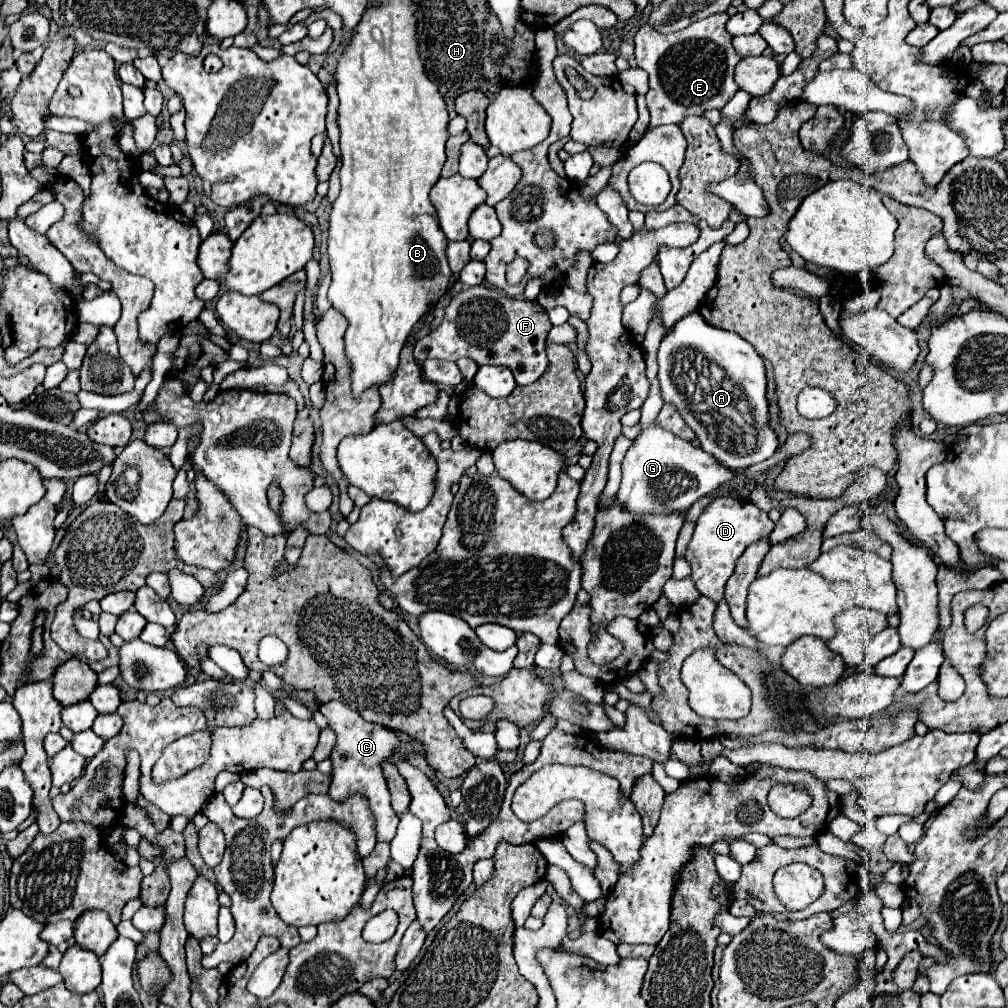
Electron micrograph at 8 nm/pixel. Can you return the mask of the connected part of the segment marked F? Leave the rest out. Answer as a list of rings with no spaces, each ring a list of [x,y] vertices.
[[[476,285],[476,287],[470,287],[470,289],[466,287],[458,295],[452,297],[450,305],[444,311],[442,323],[434,331],[430,331],[426,337],[416,341],[414,359],[418,363],[422,363],[424,359],[458,361],[462,357],[470,357],[478,365],[504,365],[514,373],[518,385],[530,385],[548,367],[544,341],[546,341],[546,335],[548,335],[550,329],[552,329],[552,323],[550,323],[546,311],[538,305],[538,301],[526,301],[526,299],[516,299],[516,297],[502,295],[496,287],[484,287],[484,285]]]

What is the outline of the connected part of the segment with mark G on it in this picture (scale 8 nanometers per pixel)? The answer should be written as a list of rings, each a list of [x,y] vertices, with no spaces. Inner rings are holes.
[[[655,315],[649,323],[648,330],[642,341],[644,357],[648,359],[648,379],[650,379],[650,395],[642,405],[642,419],[640,419],[640,435],[632,441],[630,449],[624,455],[622,461],[622,483],[616,501],[626,513],[650,513],[650,515],[670,515],[670,513],[686,513],[700,497],[708,495],[710,491],[724,485],[728,479],[734,477],[732,471],[726,467],[720,467],[712,455],[700,451],[700,447],[694,447],[692,443],[672,435],[670,431],[664,431],[656,419],[662,409],[660,399],[660,387],[656,383],[656,347],[660,343],[667,330],[661,323],[659,315]]]

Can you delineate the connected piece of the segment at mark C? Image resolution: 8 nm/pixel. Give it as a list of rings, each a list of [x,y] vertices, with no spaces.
[[[338,701],[322,703],[318,707],[318,711],[328,719],[328,727],[336,733],[336,745],[330,755],[332,783],[330,783],[328,795],[332,799],[344,799],[344,795],[350,795],[350,793],[358,793],[358,791],[364,793],[370,799],[370,807],[376,817],[378,841],[392,841],[400,819],[391,807],[390,791],[388,791],[386,779],[382,775],[382,763],[394,761],[396,751],[402,747],[400,737],[392,729],[364,721],[356,711],[348,709],[344,703],[338,703]]]

